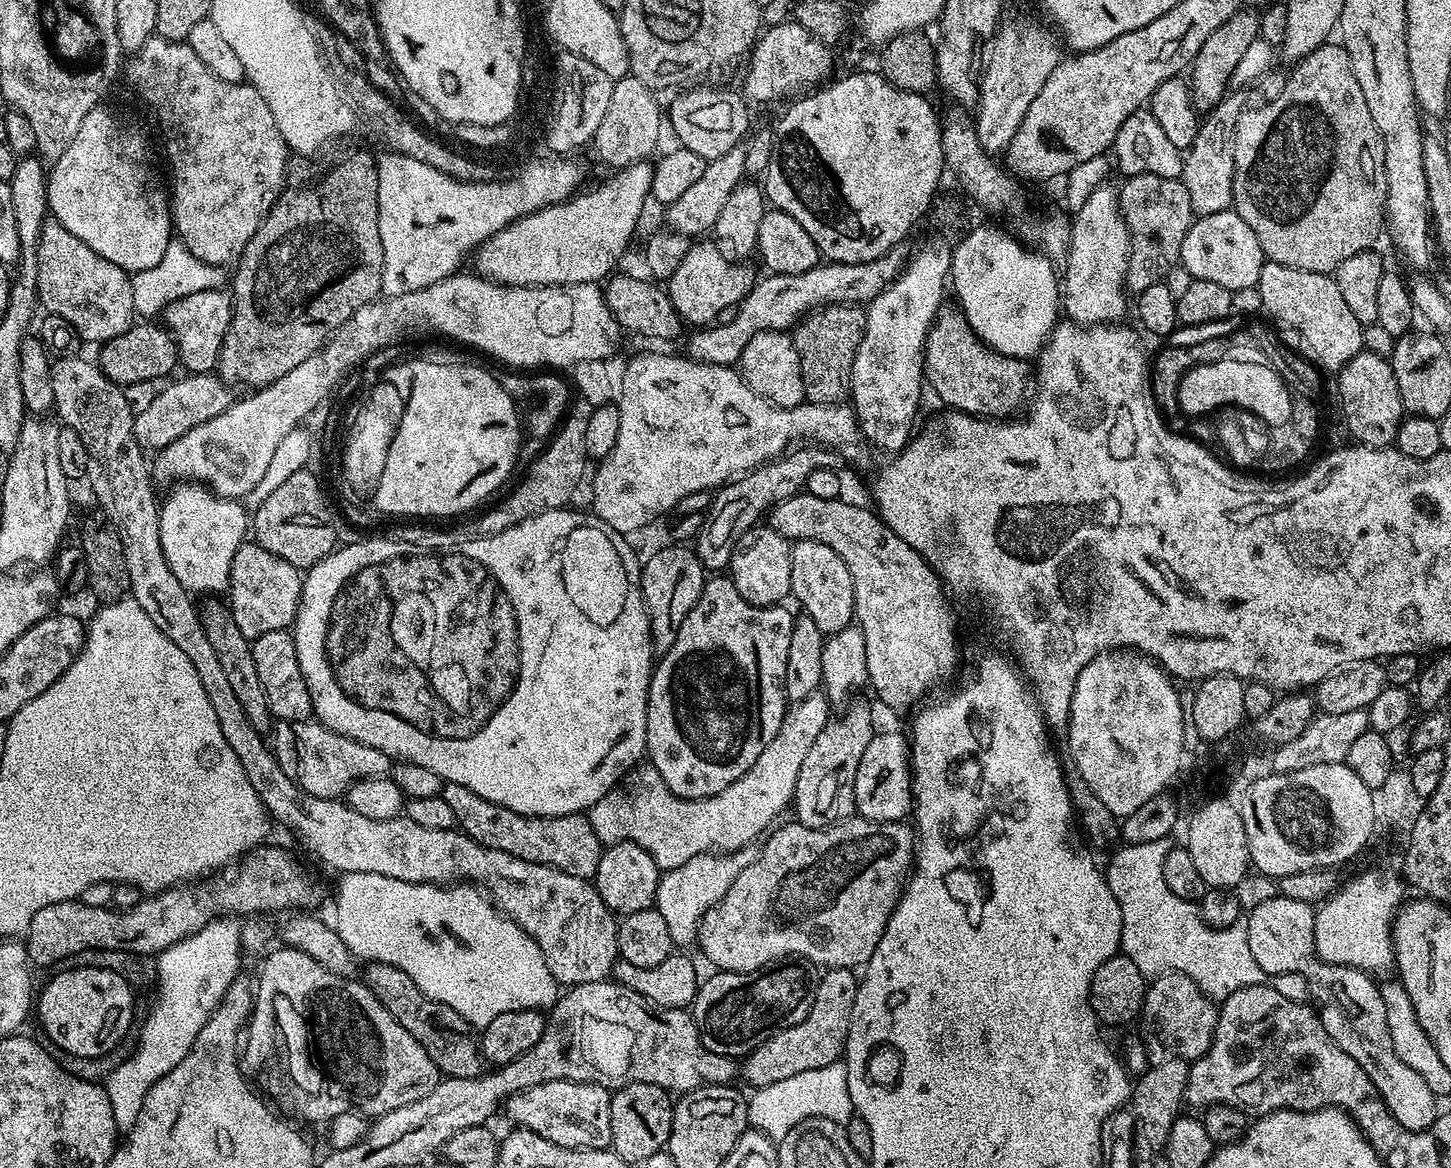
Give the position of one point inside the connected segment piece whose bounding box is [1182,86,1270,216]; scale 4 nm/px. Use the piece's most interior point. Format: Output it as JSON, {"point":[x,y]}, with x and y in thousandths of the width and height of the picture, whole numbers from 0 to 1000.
{"point":[833,141]}

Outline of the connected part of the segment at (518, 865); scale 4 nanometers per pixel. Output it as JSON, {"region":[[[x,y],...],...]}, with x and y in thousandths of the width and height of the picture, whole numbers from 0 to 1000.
{"region":[[[57,304],[43,305],[36,313],[36,330],[37,330],[38,355],[41,355],[41,362],[43,366],[51,368],[57,379],[59,381],[59,414],[63,417],[69,435],[72,438],[71,444],[84,461],[84,471],[87,473],[87,489],[90,491],[90,513],[101,522],[101,527],[105,530],[106,536],[123,553],[131,563],[134,574],[136,574],[136,580],[139,580],[139,591],[142,591],[142,598],[145,598],[145,604],[147,604],[147,611],[150,611],[150,622],[153,622],[153,629],[156,635],[159,635],[159,642],[164,648],[167,659],[170,659],[170,666],[172,666],[172,673],[178,680],[178,683],[185,693],[188,703],[196,705],[203,715],[224,740],[229,743],[232,748],[238,747],[249,747],[249,748],[263,748],[266,752],[274,752],[277,755],[286,757],[302,757],[311,759],[315,755],[322,755],[333,762],[339,775],[354,788],[368,807],[371,807],[371,813],[374,813],[374,820],[376,820],[376,827],[383,839],[384,843],[394,844],[412,841],[422,836],[422,828],[425,826],[426,816],[425,814],[425,785],[415,772],[410,756],[402,753],[396,748],[390,748],[384,743],[374,741],[368,738],[363,738],[360,735],[354,735],[354,731],[349,731],[346,728],[340,728],[327,721],[323,716],[314,709],[310,711],[296,711],[294,707],[287,707],[281,699],[276,697],[268,702],[252,700],[247,697],[236,684],[219,683],[216,680],[211,680],[192,656],[190,645],[183,636],[183,631],[172,620],[163,595],[159,588],[153,574],[147,556],[142,545],[142,539],[139,531],[139,525],[135,522],[135,517],[129,503],[120,495],[120,488],[114,485],[114,474],[112,474],[112,461],[110,460],[110,432],[109,425],[105,420],[105,408],[103,397],[99,395],[100,384],[93,377],[92,348],[88,343],[88,339],[83,330],[78,327],[72,318],[65,311],[58,308]]]}

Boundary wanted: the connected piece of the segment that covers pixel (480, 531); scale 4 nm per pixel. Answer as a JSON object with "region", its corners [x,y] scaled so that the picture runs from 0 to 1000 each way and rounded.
{"region":[[[398,340],[393,347],[386,366],[376,381],[376,385],[366,397],[360,411],[355,416],[354,420],[337,438],[334,438],[329,443],[328,449],[323,452],[322,458],[325,461],[336,461],[363,443],[376,439],[376,437],[385,436],[394,431],[395,425],[404,399],[405,393],[403,389],[403,378],[405,362],[409,351],[409,347]]]}

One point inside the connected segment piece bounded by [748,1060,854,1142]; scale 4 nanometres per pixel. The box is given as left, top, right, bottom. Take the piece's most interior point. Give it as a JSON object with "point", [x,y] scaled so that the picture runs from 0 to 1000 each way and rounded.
{"point":[533,950]}

